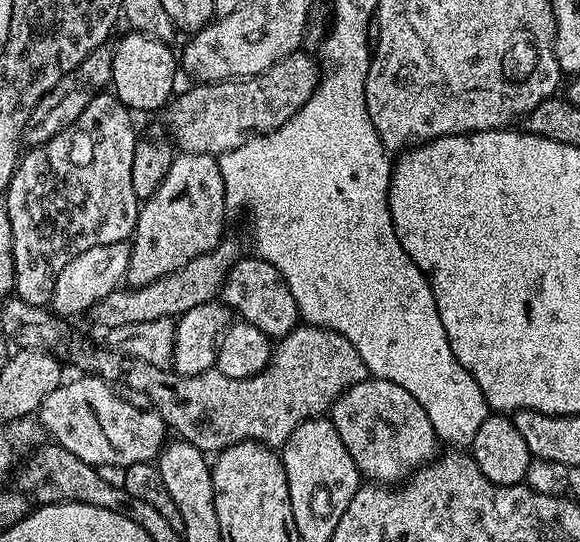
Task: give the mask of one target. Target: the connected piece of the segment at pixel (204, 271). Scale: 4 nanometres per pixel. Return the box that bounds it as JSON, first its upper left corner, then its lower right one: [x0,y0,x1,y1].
[90,236,242,331]

